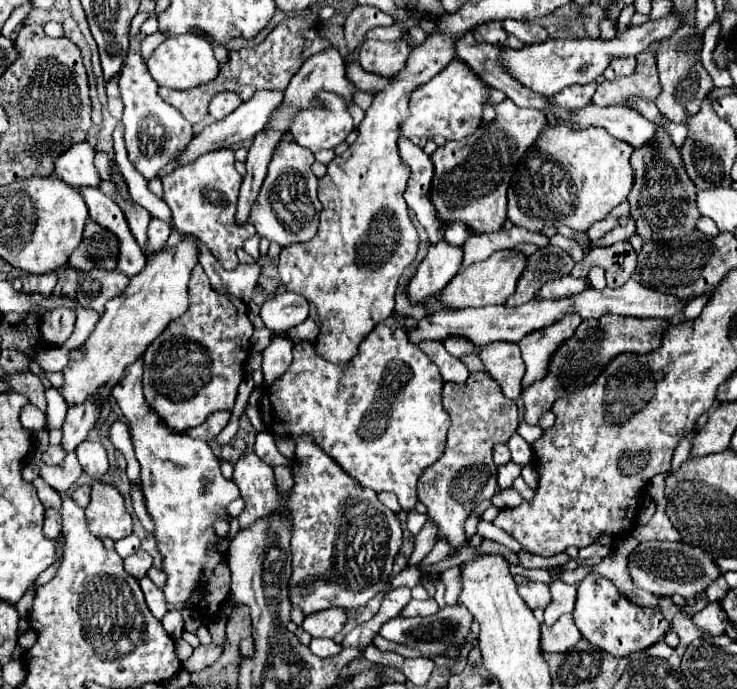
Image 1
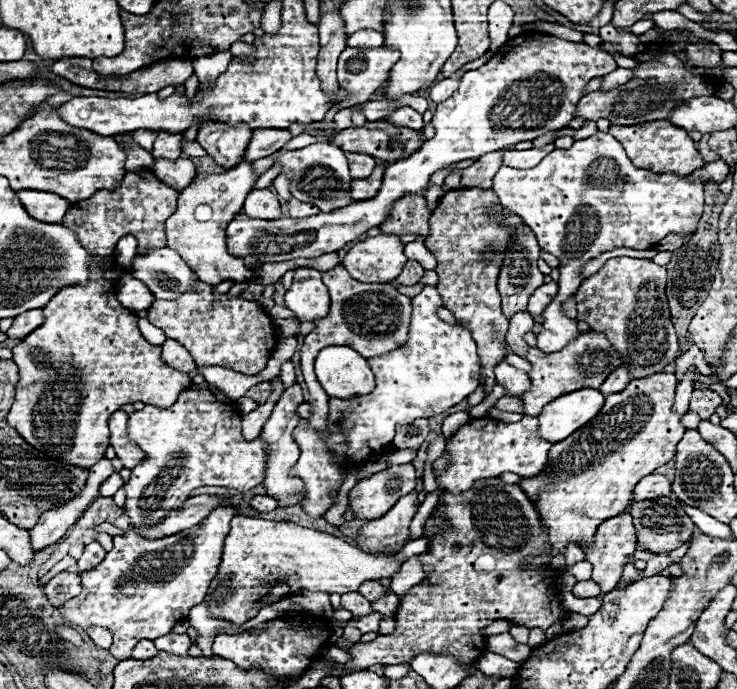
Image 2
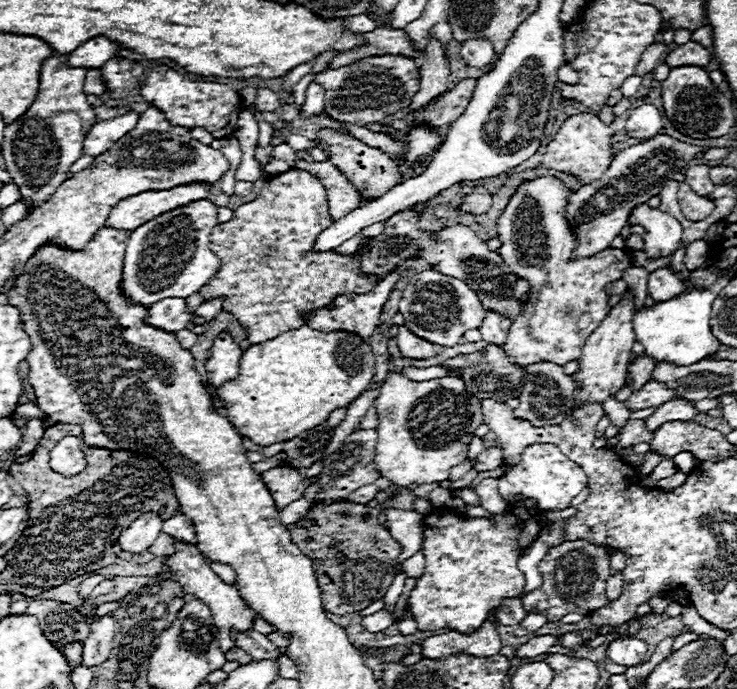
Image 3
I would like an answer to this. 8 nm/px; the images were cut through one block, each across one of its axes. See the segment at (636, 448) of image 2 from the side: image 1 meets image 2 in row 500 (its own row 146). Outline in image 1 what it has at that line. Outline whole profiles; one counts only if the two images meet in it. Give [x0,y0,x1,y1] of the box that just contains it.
[508,124,632,232]

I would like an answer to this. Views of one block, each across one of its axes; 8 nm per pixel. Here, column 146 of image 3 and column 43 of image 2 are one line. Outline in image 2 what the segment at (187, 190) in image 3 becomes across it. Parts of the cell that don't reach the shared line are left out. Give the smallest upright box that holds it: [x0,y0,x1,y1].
[16,190,70,222]

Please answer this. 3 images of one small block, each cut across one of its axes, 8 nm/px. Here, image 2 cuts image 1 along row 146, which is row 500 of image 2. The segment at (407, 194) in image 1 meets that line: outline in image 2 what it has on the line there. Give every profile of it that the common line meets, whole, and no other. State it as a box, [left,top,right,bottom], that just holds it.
[358,490,420,554]

